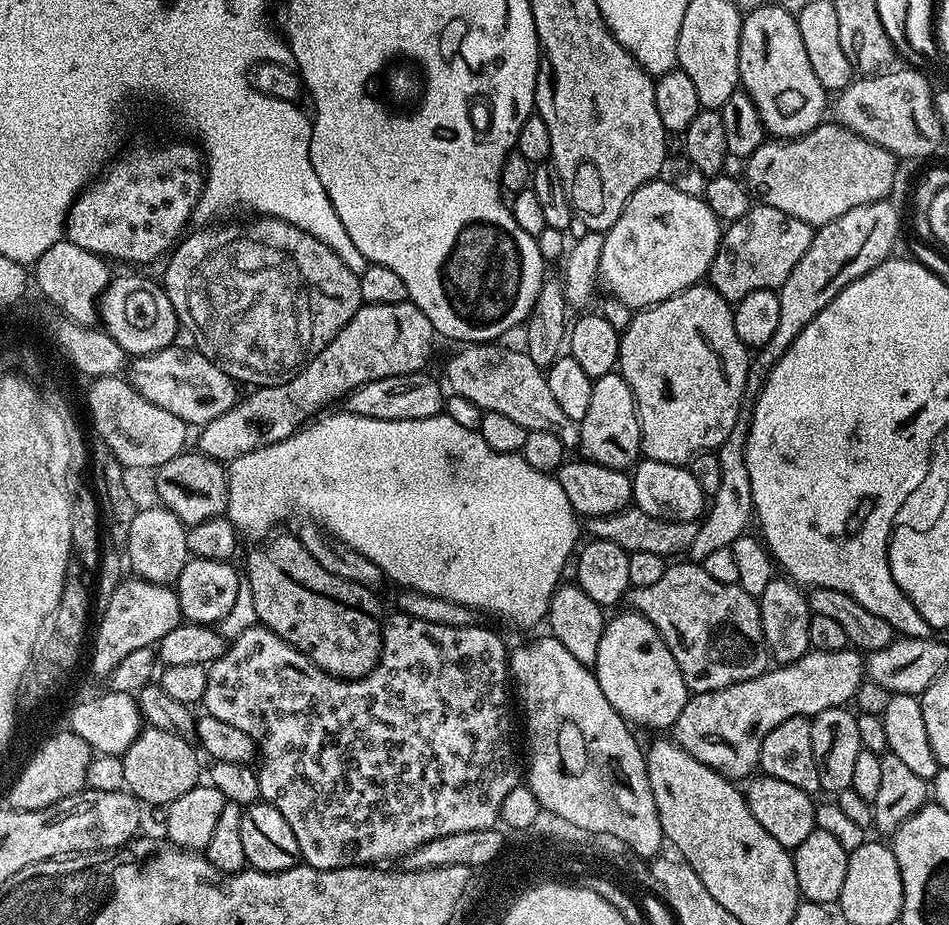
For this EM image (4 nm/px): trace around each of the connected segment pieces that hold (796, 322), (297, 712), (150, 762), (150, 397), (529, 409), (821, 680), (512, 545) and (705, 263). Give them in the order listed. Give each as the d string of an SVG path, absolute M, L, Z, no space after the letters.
M887 199L876 200L873 204L854 206L854 210L846 210L829 224L821 224L813 231L810 250L798 258L798 266L790 270L790 278L778 289L780 298L780 311L778 313L778 327L774 329L774 338L766 342L751 357L748 365L748 377L744 387L744 400L740 404L738 418L726 442L717 449L719 465L721 467L721 485L711 497L709 506L705 511L697 537L687 552L687 559L691 563L703 564L707 555L712 551L729 548L740 536L747 533L749 522L755 511L753 506L753 491L750 490L750 474L746 469L745 452L748 445L750 426L753 424L753 406L762 386L768 377L768 371L786 354L786 350L806 330L808 323L819 312L826 310L834 298L850 282L862 278L870 270L892 255L892 247L897 237L901 235L900 212L894 205L888 204Z
M396 614L392 621L384 624L384 645L380 647L380 661L376 664L374 671L368 676L363 676L360 680L339 680L337 676L326 675L321 668L314 666L314 662L310 662L310 658L306 658L306 654L302 654L294 646L290 646L282 638L278 638L278 634L274 634L271 630L263 626L247 628L236 640L231 641L230 646L225 647L222 658L218 658L213 664L207 665L208 681L206 682L206 694L202 701L202 708L205 713L214 718L218 718L222 722L227 722L229 726L234 726L238 730L242 730L245 734L250 734L250 738L258 742L259 751L262 753L262 759L259 761L258 775L260 778L260 791L262 800L265 804L272 804L278 810L278 814L282 814L282 818L286 818L286 822L290 825L290 830L294 830L294 838L298 838L298 850L300 851L301 861L309 864L311 868L318 870L338 870L339 868L363 868L365 866L380 866L384 860L396 860L406 858L414 850L418 850L418 846L422 846L426 842L434 842L434 838L442 838L446 834L462 834L462 830L486 830L487 828L497 827L500 820L500 811L502 810L502 802L506 802L506 794L510 794L510 790L514 790L518 781L521 779L522 772L516 769L516 756L512 753L512 712L508 709L508 696L510 700L510 673L508 670L508 658L510 655L509 645L504 645L504 640L496 632L491 632L488 628L480 628L481 626L473 626L470 628L455 628L454 626L438 626L435 622L422 622L422 618L414 618L403 614Z
M145 727L126 749L122 759L124 788L145 805L146 803L161 804L161 806L172 804L174 798L182 798L186 790L195 788L202 780L201 757L197 749L189 741L178 738L178 734L170 734L166 730Z
M180 347L163 348L149 356L135 357L127 369L126 379L152 404L178 416L188 426L196 424L195 427L200 428L235 406L238 384L195 347Z
M489 342L487 344L469 344L461 347L461 352L456 352L448 360L448 384L447 387L453 393L461 395L462 398L469 399L474 405L481 408L482 412L493 412L494 414L506 414L506 418L518 422L518 426L534 430L550 430L550 434L555 434L562 441L565 450L580 448L582 441L580 438L580 426L577 421L570 419L567 414L558 406L558 401L550 395L550 386L545 369L534 366L530 362L527 352L516 348L503 348L503 343Z
M810 650L802 658L790 664L773 667L758 678L750 678L746 682L738 682L722 690L689 695L686 706L682 706L682 714L678 714L676 723L670 729L670 736L686 754L698 758L698 762L710 766L730 781L740 782L740 779L743 781L757 771L762 742L766 734L774 730L774 726L782 726L786 718L795 716L811 718L827 708L845 707L855 697L858 686L863 684L865 679L866 660L859 651L817 652Z
M343 410L337 412L337 416L321 415L290 438L282 442L274 442L245 456L239 456L237 460L227 465L228 510L226 515L228 521L235 526L237 533L241 537L264 538L275 529L272 528L275 524L282 523L291 512L301 512L304 518L311 518L316 522L328 520L327 531L335 539L358 550L358 554L366 554L366 558L370 558L374 566L382 569L389 581L393 580L394 583L400 584L398 586L401 589L412 589L422 594L430 594L434 598L450 598L450 602L465 604L467 608L477 609L481 613L500 612L501 618L506 623L517 624L520 628L532 628L539 620L541 623L547 617L552 596L561 583L560 575L563 574L567 564L569 567L577 551L576 539L579 538L580 532L582 536L581 521L576 511L570 506L570 498L566 498L562 486L558 486L555 475L534 470L534 466L530 466L530 462L526 462L524 455L519 452L490 450L490 446L486 446L486 442L480 437L479 431L468 430L461 423L454 422L454 419L447 414L421 420L379 420L378 418L362 418L355 416L353 412Z
M664 178L651 180L648 184L643 184L634 195L630 198L630 202L626 202L626 206L622 210L622 214L618 218L618 222L614 222L614 226L604 233L604 245L602 246L602 262L600 263L599 283L604 284L607 291L616 299L620 299L626 306L633 310L642 308L651 308L654 304L661 304L666 298L670 298L674 294L678 294L682 290L686 290L690 286L701 283L707 277L710 266L714 262L714 258L720 249L720 238L722 235L722 221L714 214L714 210L710 210L710 206L699 195L691 196L688 192L683 192L680 188L675 188L672 184L667 184Z

